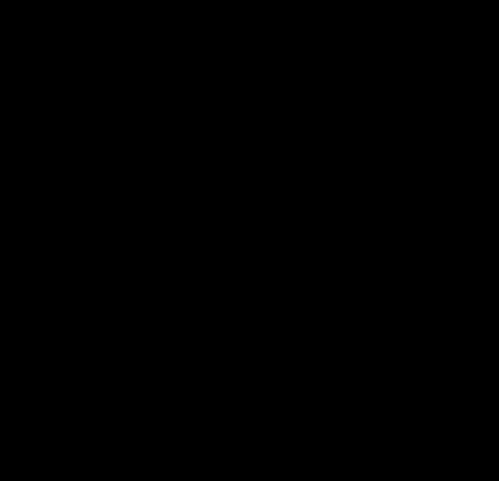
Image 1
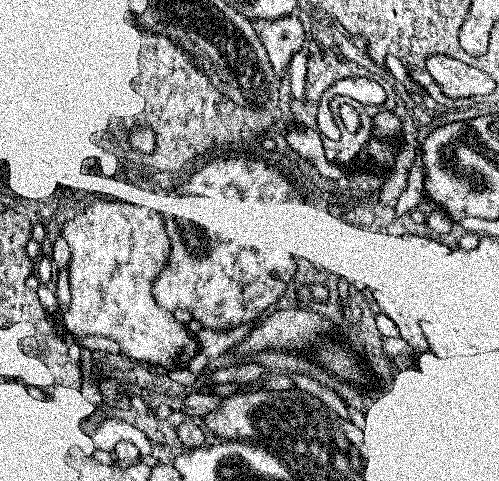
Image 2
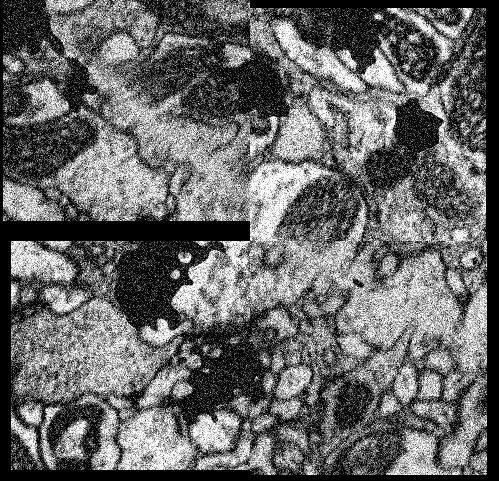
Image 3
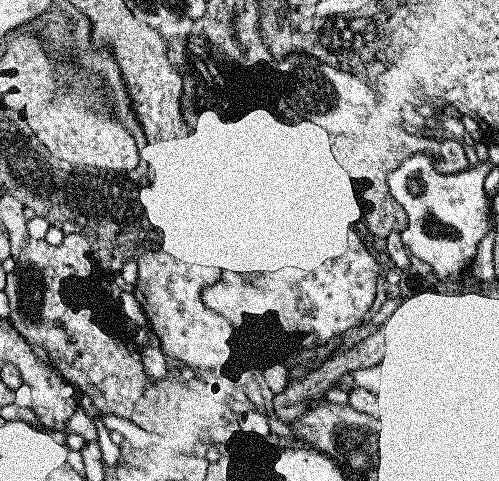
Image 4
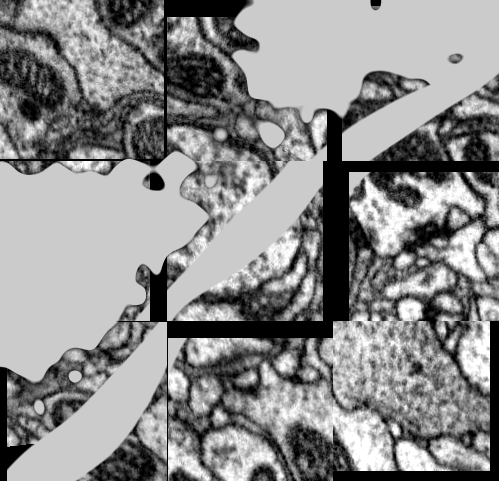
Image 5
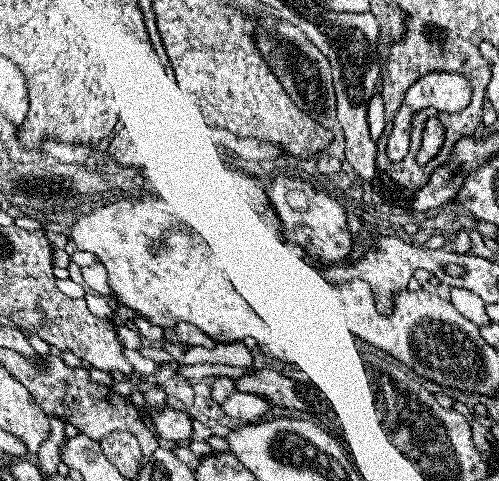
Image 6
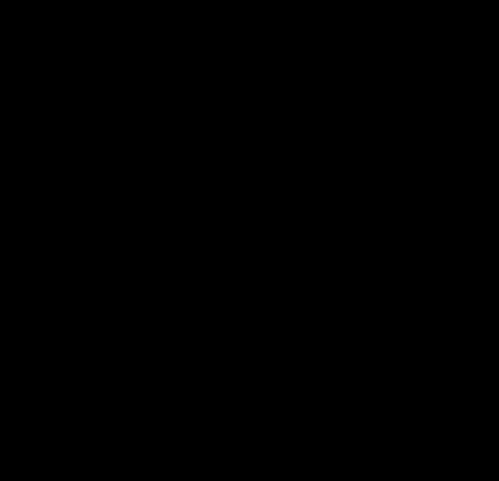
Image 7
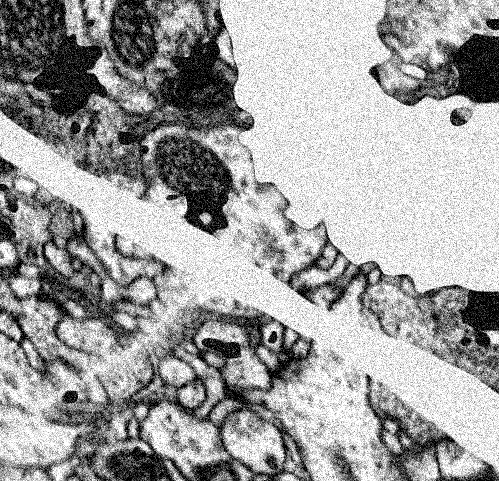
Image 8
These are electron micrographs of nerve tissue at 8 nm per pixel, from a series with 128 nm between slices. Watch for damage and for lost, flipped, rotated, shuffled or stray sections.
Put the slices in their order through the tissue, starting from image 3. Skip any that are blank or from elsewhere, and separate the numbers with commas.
3, 8, 5, 4, 2, 6

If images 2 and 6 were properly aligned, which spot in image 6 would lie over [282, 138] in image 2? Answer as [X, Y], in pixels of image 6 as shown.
[345, 158]

